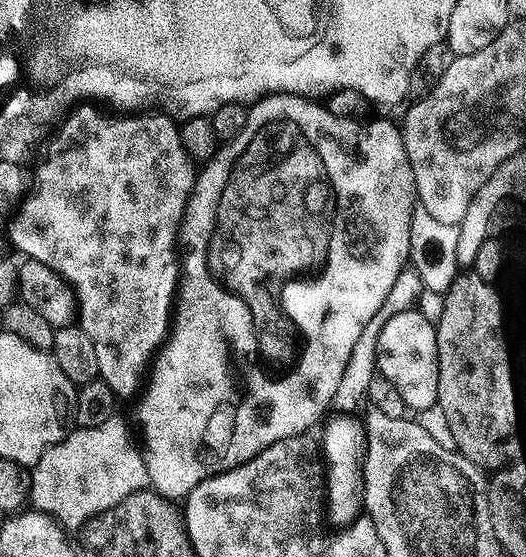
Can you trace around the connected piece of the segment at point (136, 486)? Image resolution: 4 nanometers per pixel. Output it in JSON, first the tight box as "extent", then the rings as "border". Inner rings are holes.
{"extent":[29,418,148,529],"border":[[[119,418],[101,422],[101,426],[75,428],[62,440],[49,446],[29,472],[29,504],[45,512],[66,529],[79,527],[98,514],[120,504],[126,496],[148,487],[147,471],[137,444],[131,441]]]}

